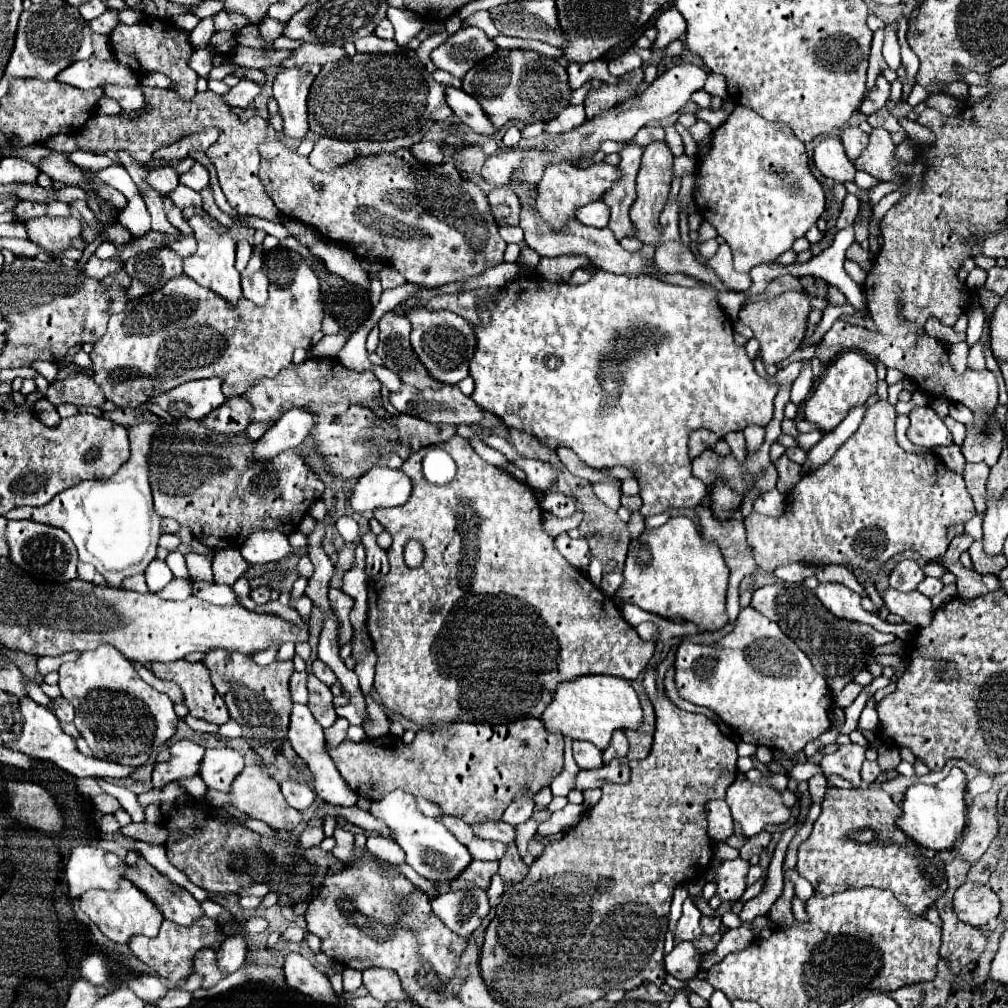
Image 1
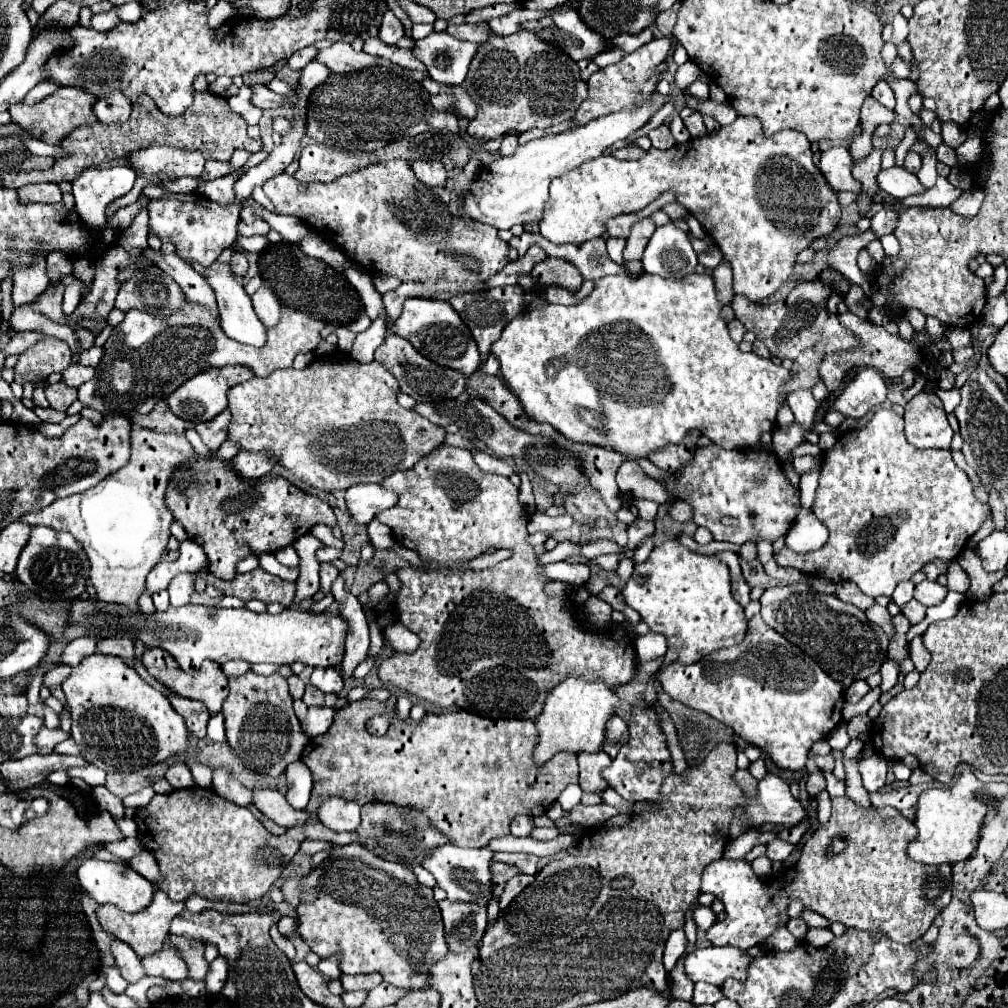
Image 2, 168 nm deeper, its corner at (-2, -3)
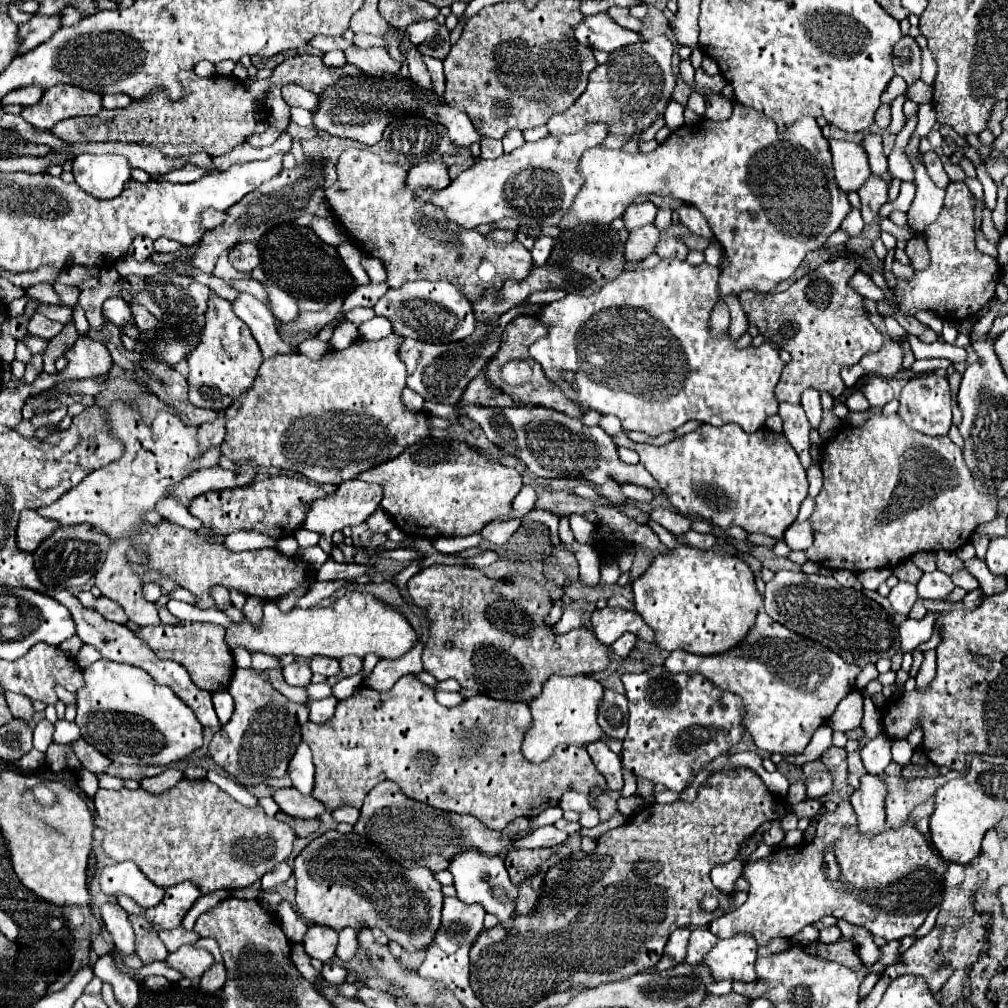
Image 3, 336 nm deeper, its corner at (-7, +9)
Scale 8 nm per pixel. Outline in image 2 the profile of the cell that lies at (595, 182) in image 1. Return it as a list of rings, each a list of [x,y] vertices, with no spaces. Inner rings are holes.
[[[739,116],[733,124],[721,126],[719,132],[691,142],[677,144],[669,150],[651,148],[641,160],[615,160],[613,156],[593,158],[579,168],[555,178],[551,182],[551,198],[539,222],[541,236],[553,244],[583,244],[605,232],[603,222],[619,214],[631,214],[651,204],[665,190],[677,194],[683,204],[707,230],[707,234],[721,248],[723,256],[733,268],[733,290],[753,302],[769,298],[789,278],[797,254],[811,244],[811,240],[827,236],[839,222],[837,194],[829,188],[825,176],[813,166],[811,144],[805,134],[795,130],[781,130],[773,136],[763,136],[761,122],[755,116]]]

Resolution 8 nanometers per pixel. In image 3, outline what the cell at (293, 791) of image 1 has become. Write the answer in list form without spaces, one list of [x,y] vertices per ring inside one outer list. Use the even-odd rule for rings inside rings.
[[[300,742],[294,758],[290,760],[288,774],[292,778],[292,784],[302,794],[312,794],[314,788],[314,764],[312,764],[312,752],[306,742]]]

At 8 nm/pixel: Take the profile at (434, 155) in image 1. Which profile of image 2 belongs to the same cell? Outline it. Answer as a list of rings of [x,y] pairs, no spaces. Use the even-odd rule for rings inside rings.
[[[415,160],[411,164],[415,176],[427,186],[445,186],[445,168],[441,162],[433,160]]]

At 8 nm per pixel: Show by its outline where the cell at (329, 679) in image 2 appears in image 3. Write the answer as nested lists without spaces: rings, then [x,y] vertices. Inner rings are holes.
[[[314,656],[310,662],[310,670],[324,674],[324,676],[336,676],[340,672],[340,664],[334,658],[326,658],[326,656]]]

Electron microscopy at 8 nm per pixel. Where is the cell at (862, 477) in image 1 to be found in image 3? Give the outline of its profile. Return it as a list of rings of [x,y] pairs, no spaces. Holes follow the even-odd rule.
[[[874,414],[866,420],[864,426],[858,426],[858,428],[852,428],[852,426],[844,426],[830,442],[824,444],[824,456],[822,456],[822,474],[824,474],[824,486],[820,490],[820,494],[816,496],[816,504],[814,504],[814,514],[812,514],[812,524],[814,524],[814,544],[806,550],[808,558],[824,568],[830,568],[830,570],[840,570],[840,568],[846,568],[846,570],[852,570],[852,572],[864,572],[864,570],[874,570],[874,568],[894,568],[898,566],[900,562],[908,560],[912,554],[916,552],[938,552],[938,550],[948,550],[948,552],[954,552],[958,548],[964,546],[964,542],[970,540],[972,532],[984,524],[984,522],[990,522],[996,518],[996,502],[992,496],[986,496],[986,494],[980,494],[976,488],[974,488],[974,478],[968,470],[968,466],[964,464],[964,458],[962,458],[962,448],[958,448],[948,436],[926,436],[922,432],[916,432],[912,430],[910,426],[906,426],[898,414],[892,414],[892,416],[882,416],[882,414]]]

